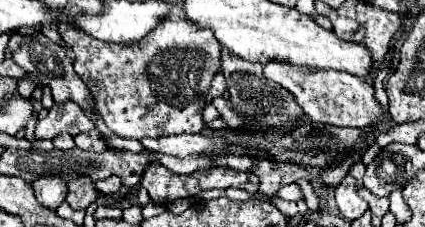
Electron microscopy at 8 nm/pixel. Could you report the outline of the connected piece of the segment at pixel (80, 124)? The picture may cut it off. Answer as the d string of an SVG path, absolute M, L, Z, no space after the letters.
M63 103L53 105L45 119L39 119L35 125L35 137L37 139L53 139L59 133L79 135L83 131L91 131L93 123L87 119L87 115L77 107L75 103Z

